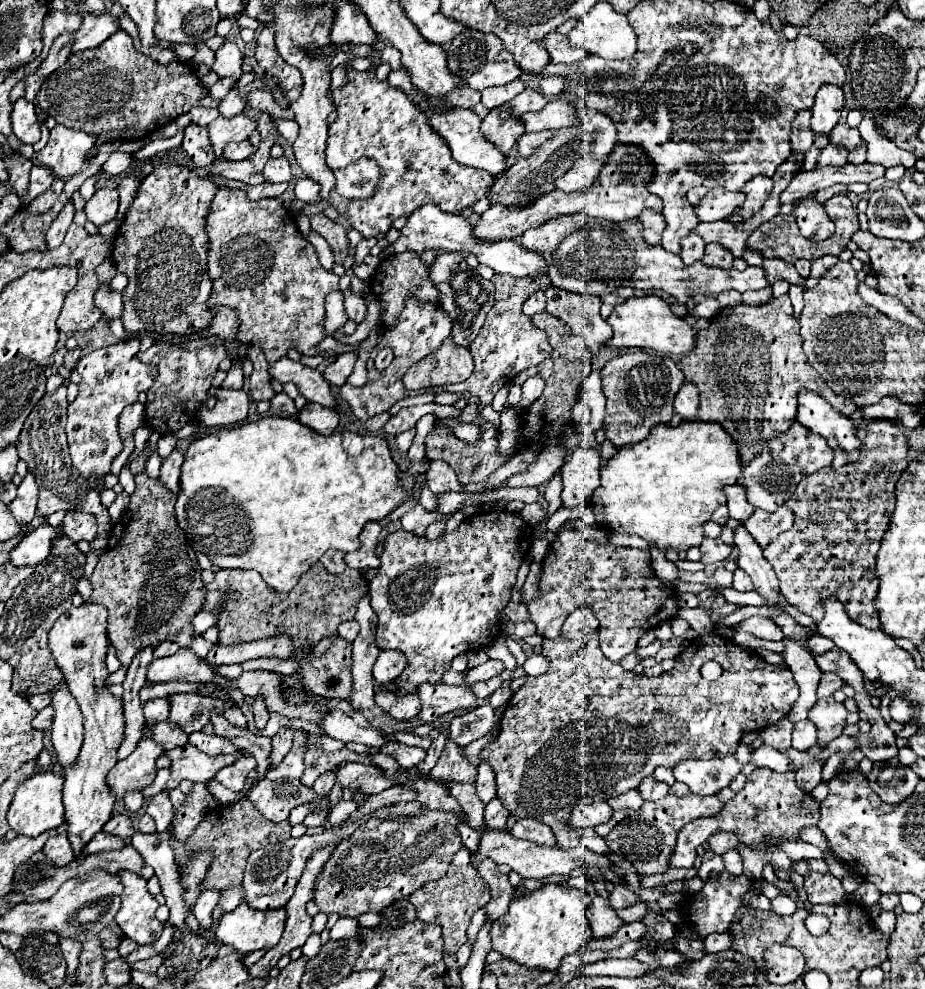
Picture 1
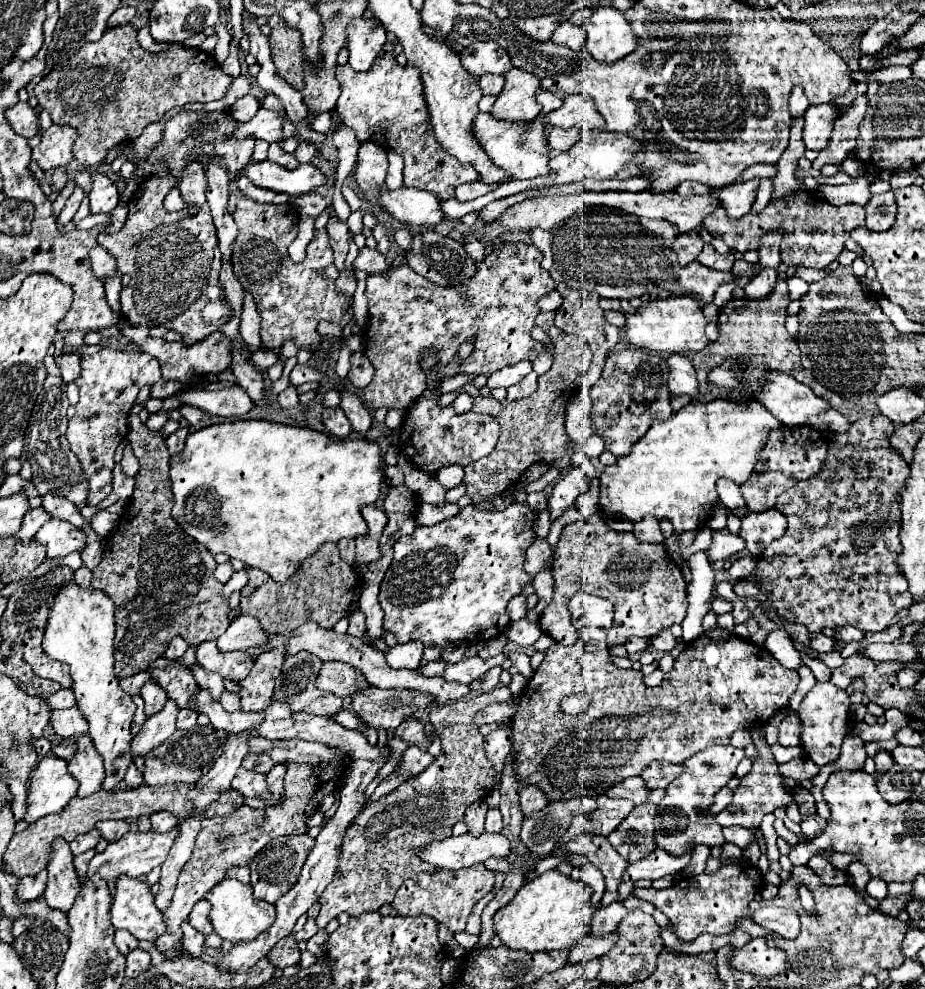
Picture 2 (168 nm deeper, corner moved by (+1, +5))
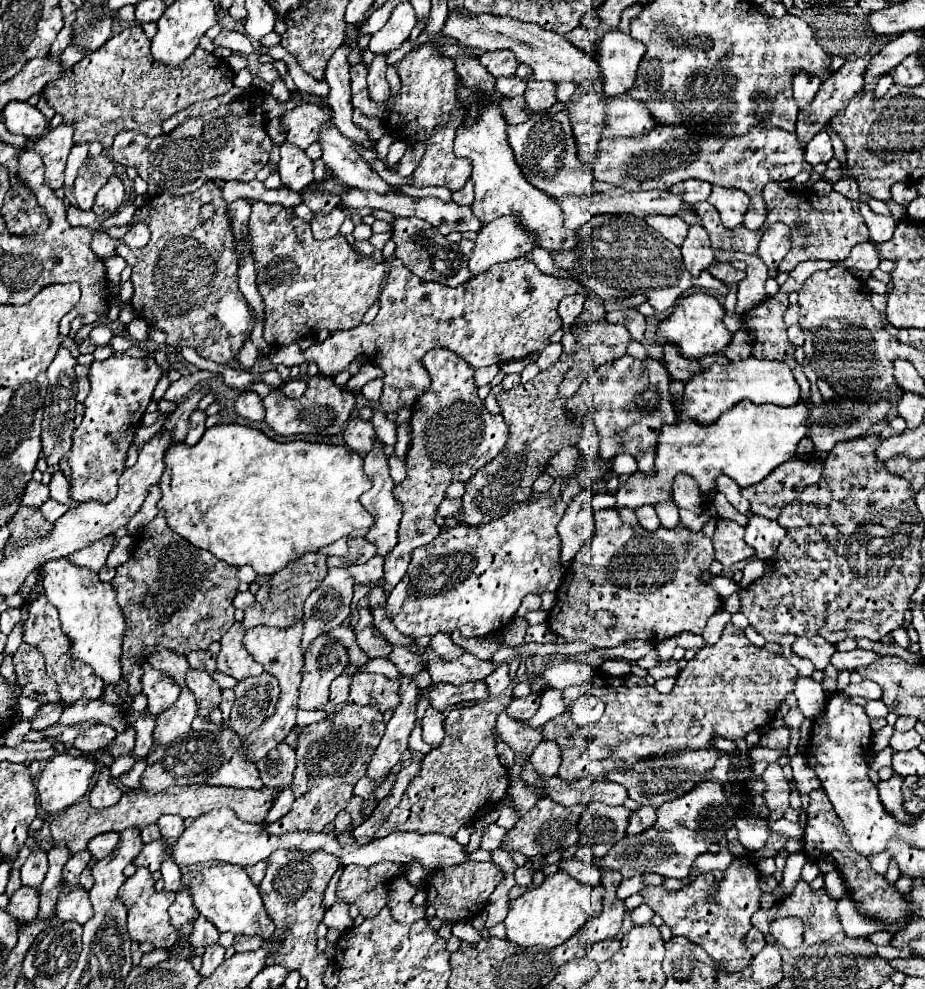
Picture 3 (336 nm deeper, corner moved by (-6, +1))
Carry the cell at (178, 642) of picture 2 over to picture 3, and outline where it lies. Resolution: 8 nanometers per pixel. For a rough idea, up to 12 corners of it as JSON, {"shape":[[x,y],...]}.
{"shape":[[193,651],[187,659],[193,669],[215,673],[215,655]]}

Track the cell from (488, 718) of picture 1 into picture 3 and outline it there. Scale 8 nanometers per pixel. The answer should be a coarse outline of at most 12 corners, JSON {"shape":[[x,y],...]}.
{"shape":[[537,693],[513,699],[507,713],[515,719],[531,719],[539,709]]}

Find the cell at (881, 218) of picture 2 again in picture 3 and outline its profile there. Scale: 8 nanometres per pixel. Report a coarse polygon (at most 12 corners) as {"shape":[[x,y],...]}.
{"shape":[[867,203],[861,215],[869,227],[869,239],[875,243],[889,241],[895,231],[891,215],[873,213]]}

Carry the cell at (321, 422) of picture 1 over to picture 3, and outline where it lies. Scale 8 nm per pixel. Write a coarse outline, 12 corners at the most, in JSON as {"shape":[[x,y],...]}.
{"shape":[[351,419],[343,431],[345,443],[357,453],[375,445],[371,421]]}

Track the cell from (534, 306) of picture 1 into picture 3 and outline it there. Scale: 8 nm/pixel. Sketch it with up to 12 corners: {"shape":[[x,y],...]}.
{"shape":[[571,295],[559,303],[563,327],[571,327],[583,311],[585,297]]}

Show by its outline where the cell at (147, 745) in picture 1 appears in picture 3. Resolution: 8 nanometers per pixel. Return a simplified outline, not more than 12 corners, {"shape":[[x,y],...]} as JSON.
{"shape":[[181,691],[157,717],[155,743],[171,743],[197,717],[195,695]]}

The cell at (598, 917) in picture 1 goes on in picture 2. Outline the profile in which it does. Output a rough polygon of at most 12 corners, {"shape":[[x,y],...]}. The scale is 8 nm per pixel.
{"shape":[[594,865],[574,867],[572,879],[594,889],[592,909],[600,907],[604,877]]}

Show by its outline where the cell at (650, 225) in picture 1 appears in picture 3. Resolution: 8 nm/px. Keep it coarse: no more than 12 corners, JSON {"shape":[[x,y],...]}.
{"shape":[[651,217],[657,229],[673,245],[681,245],[689,225],[681,217]]}

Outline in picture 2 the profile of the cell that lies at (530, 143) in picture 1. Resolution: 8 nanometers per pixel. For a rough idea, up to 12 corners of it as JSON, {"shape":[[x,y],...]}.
{"shape":[[558,129],[546,131],[546,143],[562,153],[574,145],[580,131]]}

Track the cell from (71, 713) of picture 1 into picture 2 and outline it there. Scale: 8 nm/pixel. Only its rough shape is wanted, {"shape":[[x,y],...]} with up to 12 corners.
{"shape":[[88,735],[70,739],[68,771],[80,797],[100,789],[104,767]]}

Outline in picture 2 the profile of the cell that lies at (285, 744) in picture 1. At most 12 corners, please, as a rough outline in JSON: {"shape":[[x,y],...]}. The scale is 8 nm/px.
{"shape":[[286,657],[274,699],[292,713],[332,719],[342,699],[314,681],[322,659]]}

